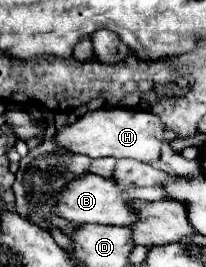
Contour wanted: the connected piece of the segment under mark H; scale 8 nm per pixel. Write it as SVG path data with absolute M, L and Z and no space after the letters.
M98 108L82 114L74 122L62 126L56 134L56 144L68 152L84 154L88 158L132 158L146 164L152 164L160 158L160 142L166 140L166 128L160 118L140 110L126 108Z

